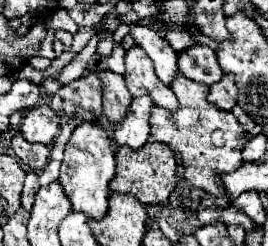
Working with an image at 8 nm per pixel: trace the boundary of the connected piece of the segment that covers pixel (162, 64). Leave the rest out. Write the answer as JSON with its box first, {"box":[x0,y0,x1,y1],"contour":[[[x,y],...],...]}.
{"box":[131,24,179,86],"contour":[[[133,24],[131,26],[131,36],[147,52],[147,56],[153,60],[159,80],[165,86],[171,86],[171,82],[179,76],[177,52],[169,46],[167,40],[163,40],[155,30],[151,30],[147,26]]]}

